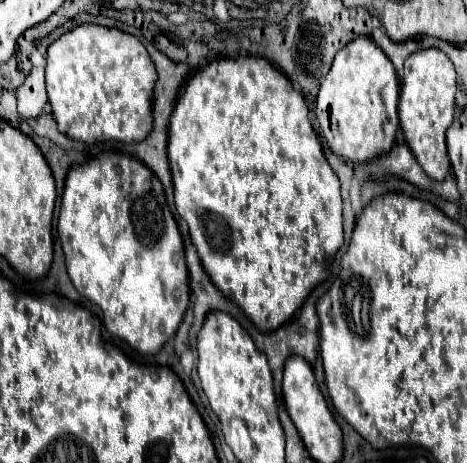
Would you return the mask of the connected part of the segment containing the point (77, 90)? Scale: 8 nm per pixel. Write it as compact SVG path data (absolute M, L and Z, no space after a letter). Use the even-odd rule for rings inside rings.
M79 25L59 39L55 39L47 47L47 67L45 67L45 81L47 81L47 95L49 105L53 109L53 117L59 125L59 131L71 139L83 143L97 143L97 141L141 141L149 135L149 107L153 95L153 83L157 79L157 71L153 61L149 59L147 49L143 43L119 29L109 29L101 25Z

